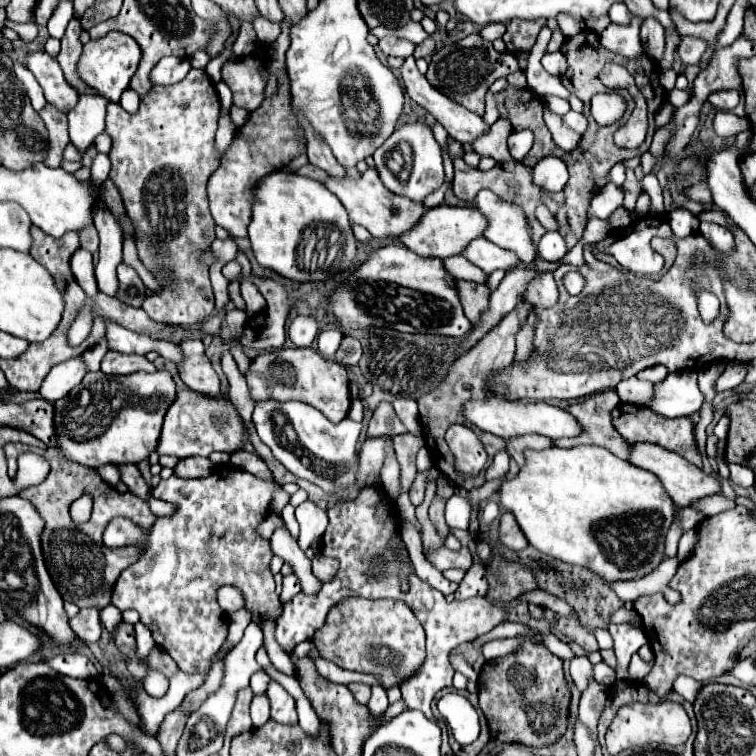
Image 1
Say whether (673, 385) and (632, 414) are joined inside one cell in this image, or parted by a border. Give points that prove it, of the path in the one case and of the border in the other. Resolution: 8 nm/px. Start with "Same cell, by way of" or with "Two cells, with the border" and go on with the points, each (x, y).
Two cells, with the border (647, 405), (655, 413), (665, 415), (665, 417), (668, 418), (677, 418), (684, 416), (690, 417)

